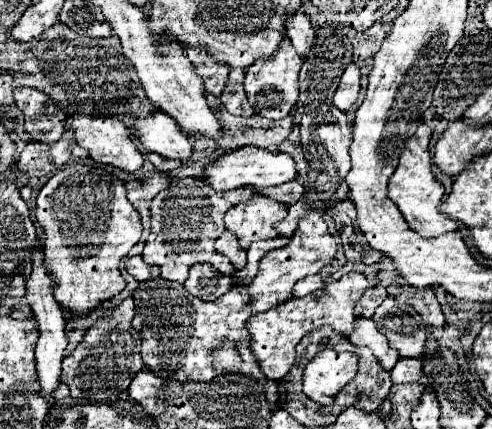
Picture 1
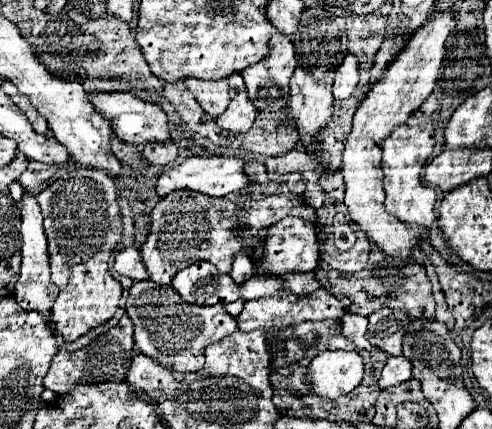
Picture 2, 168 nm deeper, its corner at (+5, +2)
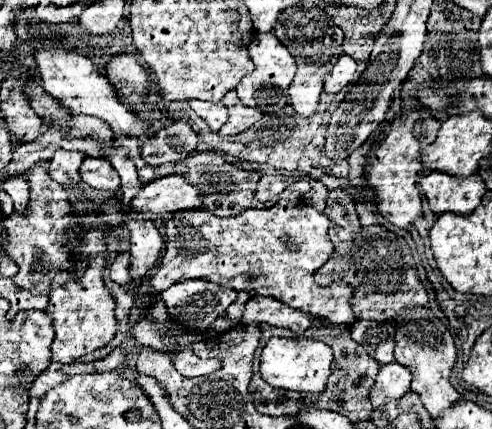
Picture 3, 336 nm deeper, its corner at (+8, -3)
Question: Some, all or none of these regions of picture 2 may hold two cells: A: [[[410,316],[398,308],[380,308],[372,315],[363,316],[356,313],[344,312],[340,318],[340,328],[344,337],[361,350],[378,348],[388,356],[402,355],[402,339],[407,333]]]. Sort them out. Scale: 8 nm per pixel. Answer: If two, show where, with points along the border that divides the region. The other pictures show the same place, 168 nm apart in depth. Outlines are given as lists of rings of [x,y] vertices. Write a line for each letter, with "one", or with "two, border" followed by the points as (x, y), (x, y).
A: two, border (368, 316), (365, 335), (368, 341), (376, 347)

